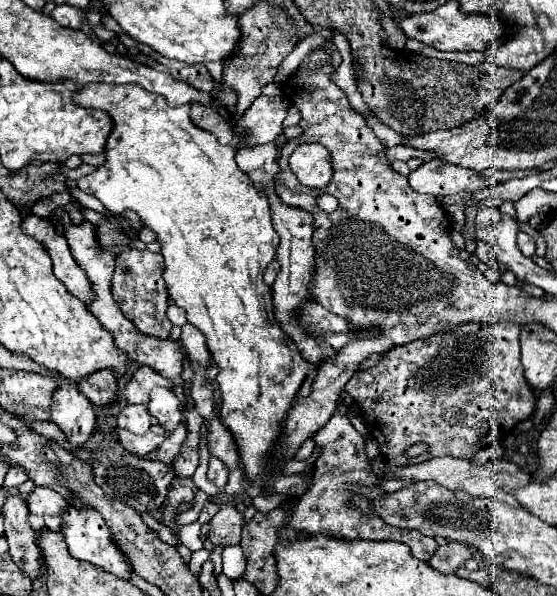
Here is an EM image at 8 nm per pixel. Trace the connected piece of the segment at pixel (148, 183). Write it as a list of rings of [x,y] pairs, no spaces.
[[[87,84],[85,88],[81,88],[77,92],[77,98],[75,102],[79,106],[89,106],[89,108],[99,108],[99,110],[107,110],[109,116],[113,118],[113,132],[111,132],[105,149],[105,164],[97,168],[97,172],[89,174],[89,176],[83,176],[77,180],[77,186],[99,198],[103,202],[103,206],[113,212],[113,214],[119,214],[119,212],[125,212],[125,210],[133,210],[139,214],[139,218],[143,220],[143,226],[145,228],[151,228],[155,234],[157,234],[157,242],[161,242],[161,248],[163,248],[163,258],[165,258],[165,282],[167,282],[167,288],[169,288],[169,296],[173,298],[173,302],[183,308],[187,312],[187,320],[199,328],[203,332],[203,336],[207,338],[207,348],[211,352],[211,358],[213,362],[217,364],[219,368],[219,376],[217,376],[217,384],[219,384],[219,390],[221,390],[221,396],[223,396],[223,404],[221,404],[221,420],[223,424],[233,432],[235,440],[237,440],[237,448],[239,448],[239,458],[241,458],[241,468],[245,470],[245,476],[259,488],[273,488],[277,490],[279,494],[285,494],[287,498],[295,498],[295,496],[301,496],[307,488],[309,488],[309,482],[305,482],[305,478],[301,474],[297,476],[283,476],[281,474],[281,468],[273,468],[271,466],[271,452],[275,448],[275,442],[277,442],[277,434],[281,434],[281,420],[285,418],[287,410],[291,408],[291,402],[295,400],[295,394],[299,390],[299,386],[303,384],[305,376],[315,370],[313,364],[305,362],[303,356],[299,354],[297,346],[293,344],[293,340],[283,334],[281,326],[277,324],[275,316],[273,316],[273,300],[271,300],[271,288],[263,282],[263,270],[267,268],[267,264],[275,258],[275,250],[277,250],[277,232],[273,228],[273,222],[271,222],[271,208],[269,208],[269,200],[263,192],[259,192],[255,188],[255,184],[251,182],[251,178],[239,170],[237,162],[235,162],[235,154],[237,154],[237,148],[235,146],[221,146],[217,142],[215,136],[209,136],[209,132],[197,128],[191,118],[189,118],[189,104],[185,106],[169,106],[165,104],[165,98],[163,96],[157,96],[157,94],[149,94],[145,92],[143,88],[139,86],[117,86],[117,84]]]

